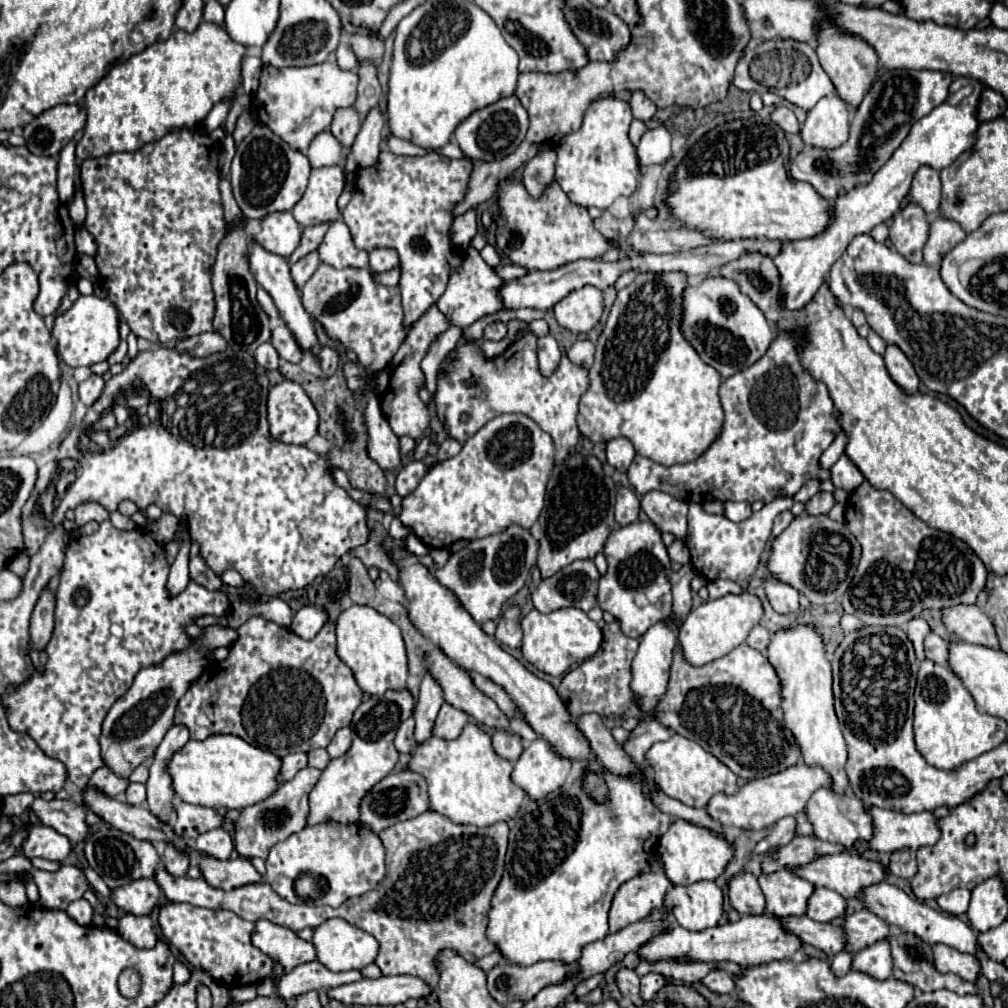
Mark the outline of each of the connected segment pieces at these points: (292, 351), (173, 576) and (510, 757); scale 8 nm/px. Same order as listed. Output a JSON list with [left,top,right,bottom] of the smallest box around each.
[[271,325,303,363],[167,531,191,597],[491,731,523,763]]

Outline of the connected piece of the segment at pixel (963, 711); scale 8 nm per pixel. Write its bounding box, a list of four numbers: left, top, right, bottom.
[915,659,1007,769]

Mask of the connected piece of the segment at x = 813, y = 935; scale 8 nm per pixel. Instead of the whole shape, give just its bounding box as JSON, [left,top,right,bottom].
[777,915,843,959]

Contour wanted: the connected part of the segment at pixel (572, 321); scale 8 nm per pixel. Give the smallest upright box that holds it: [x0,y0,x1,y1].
[553,285,603,333]

